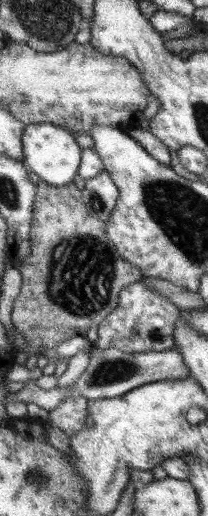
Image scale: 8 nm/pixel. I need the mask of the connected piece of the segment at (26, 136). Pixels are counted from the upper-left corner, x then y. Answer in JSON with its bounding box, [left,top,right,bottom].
[23,124,81,187]

